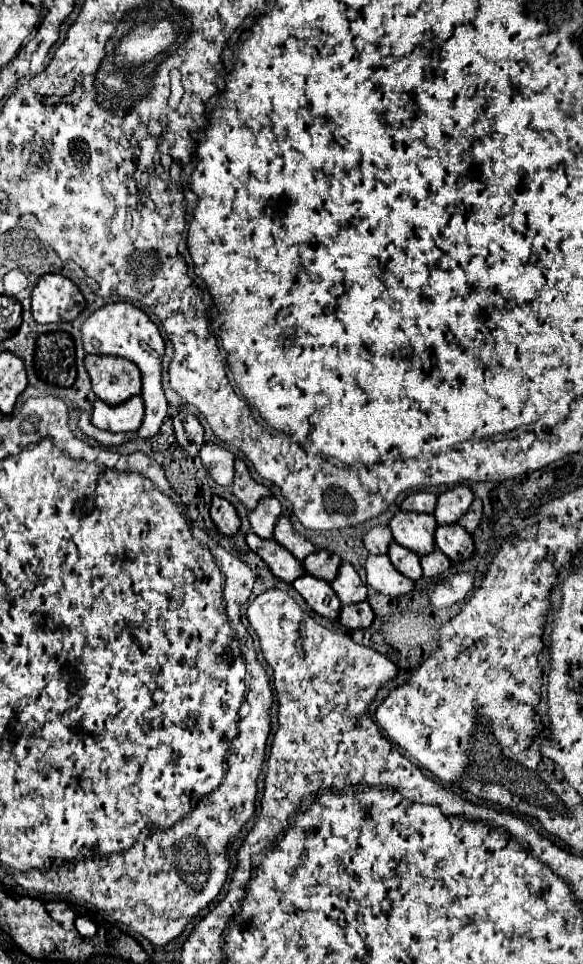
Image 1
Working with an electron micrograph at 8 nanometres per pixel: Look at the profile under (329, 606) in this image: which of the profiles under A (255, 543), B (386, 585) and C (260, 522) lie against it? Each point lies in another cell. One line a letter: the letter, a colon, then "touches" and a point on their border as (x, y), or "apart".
A: touches (297, 578)
B: apart
C: apart

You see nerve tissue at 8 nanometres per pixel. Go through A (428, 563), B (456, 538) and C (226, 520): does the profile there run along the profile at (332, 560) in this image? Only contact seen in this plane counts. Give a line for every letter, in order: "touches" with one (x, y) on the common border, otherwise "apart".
A: apart
B: apart
C: apart

